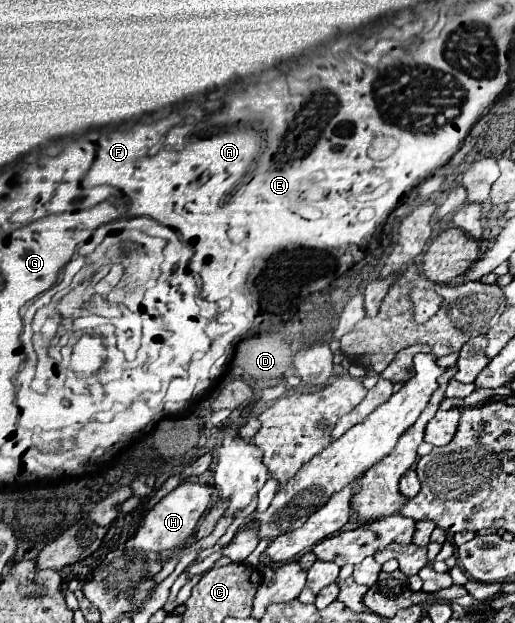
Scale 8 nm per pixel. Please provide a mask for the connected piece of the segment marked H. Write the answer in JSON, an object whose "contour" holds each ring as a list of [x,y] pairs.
{"contour":[[[184,482],[178,488],[174,488],[168,496],[158,500],[142,518],[142,524],[138,532],[126,542],[126,546],[132,550],[144,550],[144,552],[162,552],[162,550],[174,550],[182,546],[192,534],[196,524],[200,522],[200,516],[210,506],[210,488],[196,484],[196,482]]]}

